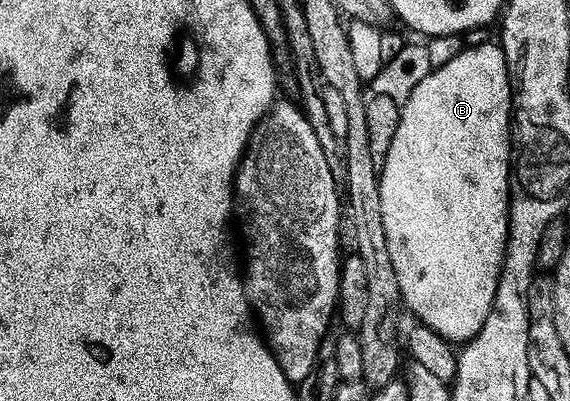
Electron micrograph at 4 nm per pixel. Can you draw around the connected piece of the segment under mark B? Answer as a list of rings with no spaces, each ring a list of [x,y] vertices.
[[[499,43],[492,44],[476,44],[473,48],[468,48],[465,52],[460,52],[457,56],[452,56],[444,65],[433,67],[432,72],[426,78],[422,78],[422,82],[418,82],[418,87],[414,89],[414,94],[410,94],[410,98],[403,104],[400,110],[400,121],[398,122],[398,130],[394,130],[394,142],[390,142],[390,150],[386,154],[386,162],[384,167],[379,169],[380,174],[380,193],[382,194],[382,226],[386,226],[386,242],[390,246],[390,258],[394,261],[394,270],[398,274],[398,286],[404,295],[404,303],[407,311],[412,311],[419,323],[425,324],[430,330],[434,330],[438,334],[442,334],[450,342],[467,342],[479,335],[482,326],[486,322],[486,318],[492,312],[492,303],[496,297],[496,287],[500,278],[500,267],[504,261],[504,247],[508,241],[508,215],[509,215],[509,197],[510,197],[510,165],[514,160],[513,151],[513,133],[510,129],[513,127],[513,90],[511,82],[508,80],[506,58],[500,49]]]

